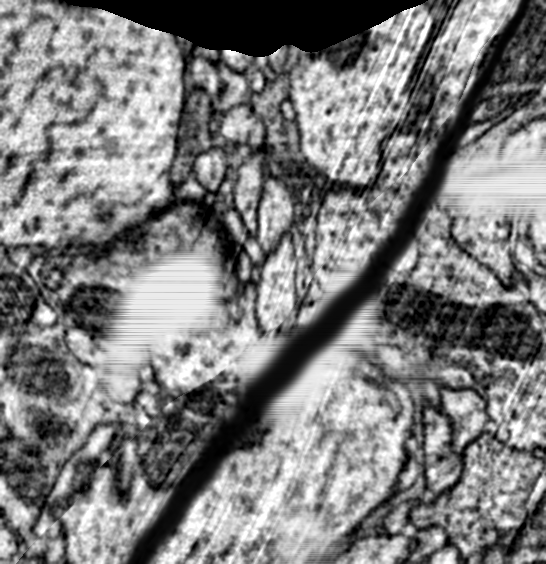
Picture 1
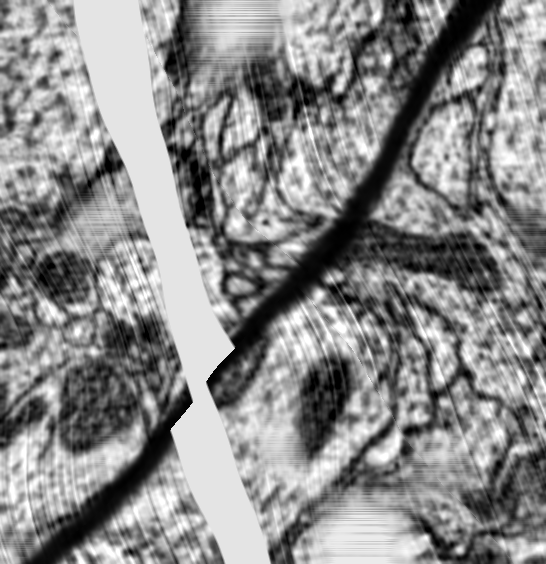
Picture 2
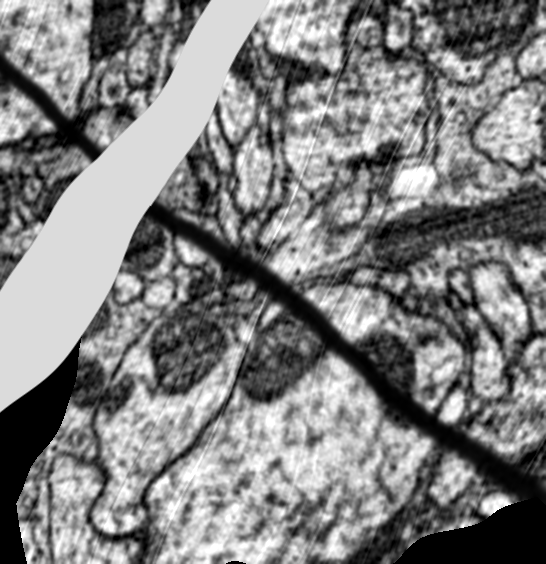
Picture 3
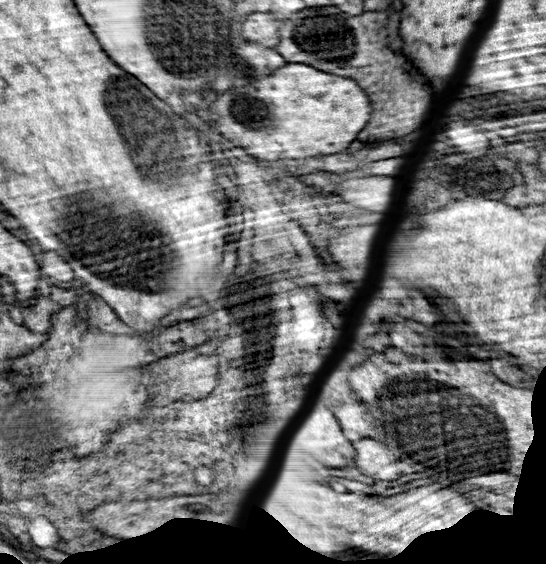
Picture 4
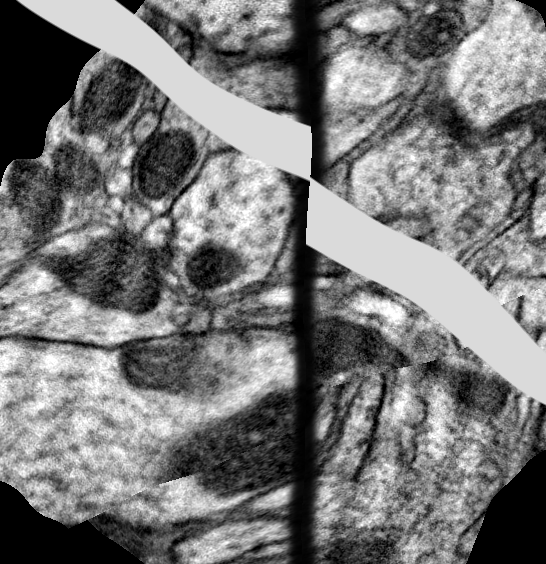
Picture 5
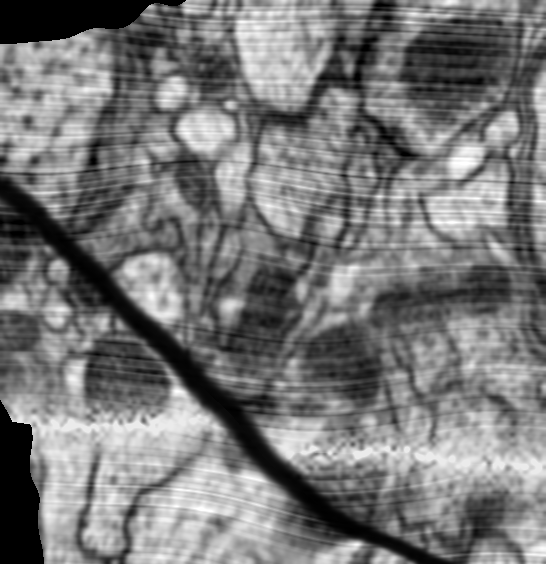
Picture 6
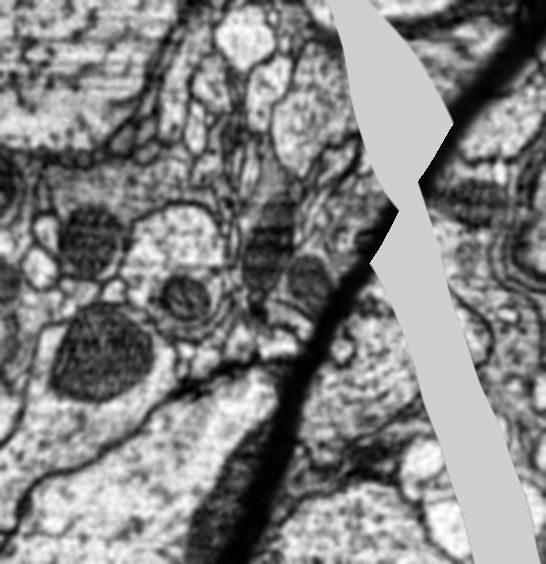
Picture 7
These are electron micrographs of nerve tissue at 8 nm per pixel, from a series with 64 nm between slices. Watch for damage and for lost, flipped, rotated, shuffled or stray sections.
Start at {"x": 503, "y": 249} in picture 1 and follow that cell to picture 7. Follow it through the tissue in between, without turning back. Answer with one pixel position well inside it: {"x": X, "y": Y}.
{"x": 488, "y": 129}

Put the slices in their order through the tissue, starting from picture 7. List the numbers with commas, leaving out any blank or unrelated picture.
7, 6, 5, 4, 3, 2, 1

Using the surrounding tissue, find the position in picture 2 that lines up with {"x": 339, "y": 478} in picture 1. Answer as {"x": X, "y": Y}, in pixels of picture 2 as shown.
{"x": 315, "y": 439}

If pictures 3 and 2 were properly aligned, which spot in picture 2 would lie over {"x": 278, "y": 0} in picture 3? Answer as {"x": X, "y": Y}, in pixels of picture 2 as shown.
{"x": 300, "y": 13}

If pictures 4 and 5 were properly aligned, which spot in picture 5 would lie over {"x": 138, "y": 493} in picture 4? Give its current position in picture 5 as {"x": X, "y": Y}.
{"x": 472, "y": 515}

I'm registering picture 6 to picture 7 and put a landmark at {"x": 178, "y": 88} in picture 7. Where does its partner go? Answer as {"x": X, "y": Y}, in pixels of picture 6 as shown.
{"x": 123, "y": 152}

